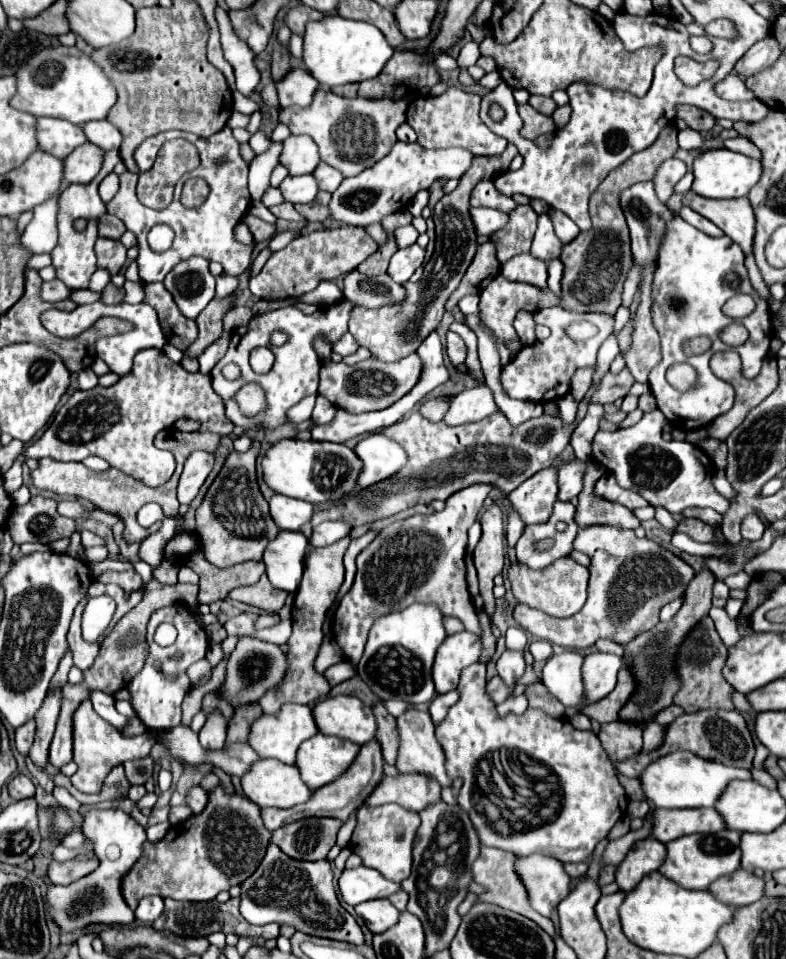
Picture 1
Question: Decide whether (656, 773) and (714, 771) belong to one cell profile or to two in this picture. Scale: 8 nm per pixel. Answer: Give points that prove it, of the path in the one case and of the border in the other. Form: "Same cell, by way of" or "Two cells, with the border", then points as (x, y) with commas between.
Same cell, by way of (702, 779)

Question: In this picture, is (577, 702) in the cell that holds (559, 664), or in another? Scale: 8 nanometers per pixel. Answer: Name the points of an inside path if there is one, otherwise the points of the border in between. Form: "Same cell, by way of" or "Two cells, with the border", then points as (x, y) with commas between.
Same cell, by way of (563, 682)

